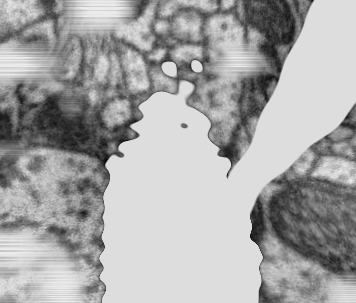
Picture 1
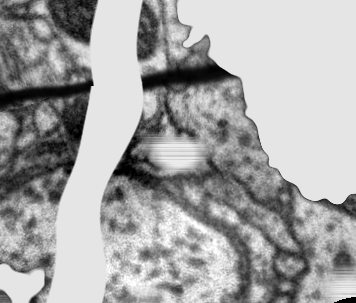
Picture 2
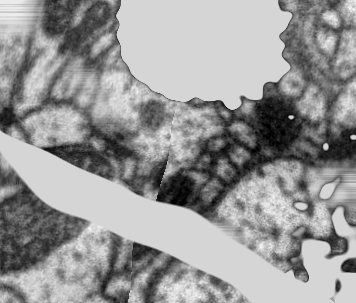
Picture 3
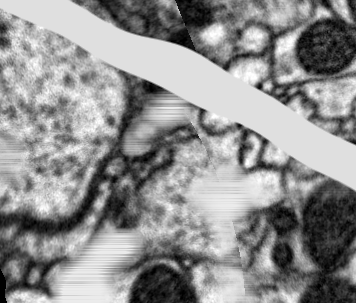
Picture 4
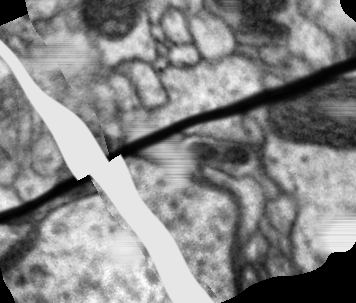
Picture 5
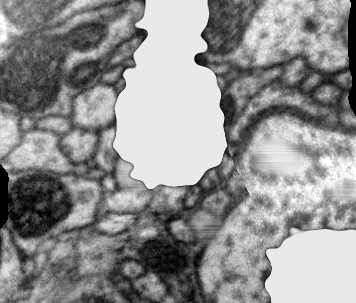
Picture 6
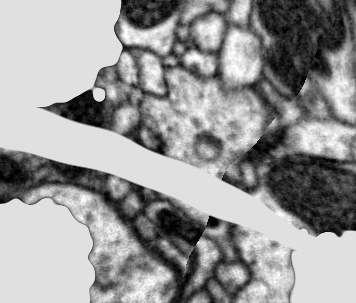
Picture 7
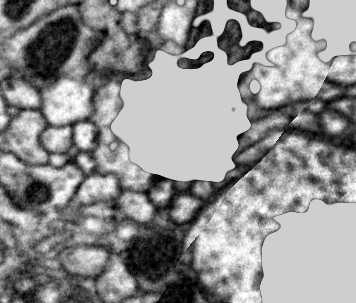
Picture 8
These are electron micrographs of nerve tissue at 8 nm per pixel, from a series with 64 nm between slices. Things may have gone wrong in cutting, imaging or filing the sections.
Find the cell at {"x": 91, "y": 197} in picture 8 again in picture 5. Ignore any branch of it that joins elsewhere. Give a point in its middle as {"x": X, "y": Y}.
{"x": 150, "y": 88}

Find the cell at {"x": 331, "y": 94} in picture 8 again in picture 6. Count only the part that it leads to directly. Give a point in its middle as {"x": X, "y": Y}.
{"x": 296, "y": 70}

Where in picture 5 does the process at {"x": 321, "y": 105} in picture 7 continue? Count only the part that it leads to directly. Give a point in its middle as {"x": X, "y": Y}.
{"x": 298, "y": 69}

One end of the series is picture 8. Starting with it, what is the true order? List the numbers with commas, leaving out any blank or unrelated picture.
8, 1, 5, 7, 3, 6, 4, 2

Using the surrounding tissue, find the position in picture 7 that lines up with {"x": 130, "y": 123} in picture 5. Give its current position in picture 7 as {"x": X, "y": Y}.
{"x": 125, "y": 93}

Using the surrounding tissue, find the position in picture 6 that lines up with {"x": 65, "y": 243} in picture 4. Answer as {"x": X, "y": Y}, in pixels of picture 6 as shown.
{"x": 280, "y": 98}

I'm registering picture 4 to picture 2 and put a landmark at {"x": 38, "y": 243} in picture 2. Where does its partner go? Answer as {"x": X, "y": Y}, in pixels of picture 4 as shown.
{"x": 43, "y": 73}

